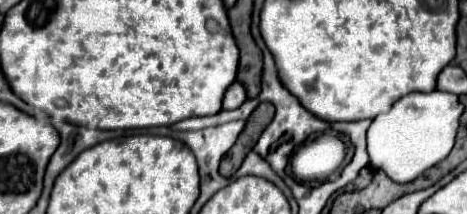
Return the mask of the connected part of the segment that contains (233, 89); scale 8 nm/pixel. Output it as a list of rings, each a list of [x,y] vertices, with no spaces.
[[[235,81],[235,83],[229,85],[229,91],[225,91],[225,97],[223,97],[221,109],[223,109],[223,111],[227,111],[227,109],[237,109],[245,99],[247,99],[247,95],[245,95],[243,85]]]

